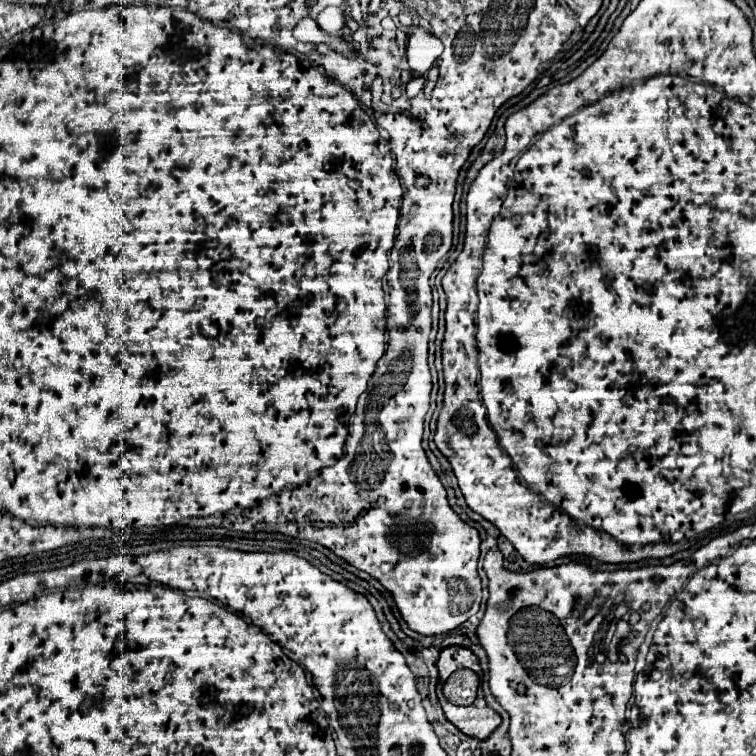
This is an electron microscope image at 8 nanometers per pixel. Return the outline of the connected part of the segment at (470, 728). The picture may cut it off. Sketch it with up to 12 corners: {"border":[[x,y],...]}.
{"border":[[440,694],[446,718],[466,736],[482,740],[500,714],[478,696],[478,706],[454,706]]}

